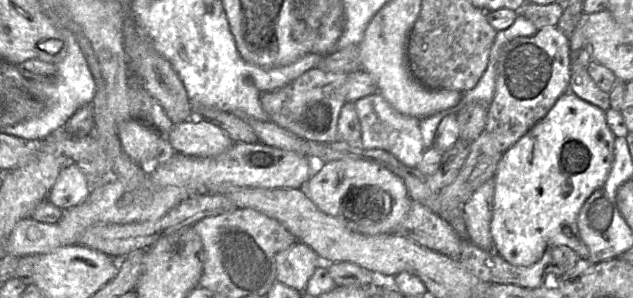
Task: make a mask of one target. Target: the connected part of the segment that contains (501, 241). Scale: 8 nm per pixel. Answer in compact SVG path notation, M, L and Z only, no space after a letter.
M569 90L563 93L547 114L533 125L500 158L494 176L494 203L490 225L494 252L507 262L530 266L544 253L574 251L583 245L577 227L577 217L585 200L600 188L610 171L614 158L615 136L609 129L605 111Z

